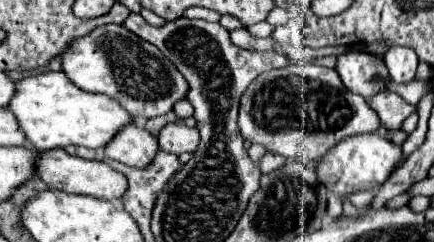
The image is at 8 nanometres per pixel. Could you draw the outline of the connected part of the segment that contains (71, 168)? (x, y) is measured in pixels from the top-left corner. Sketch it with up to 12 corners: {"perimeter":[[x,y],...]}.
{"perimeter":[[63,148],[39,152],[47,188],[121,198],[125,176]]}

